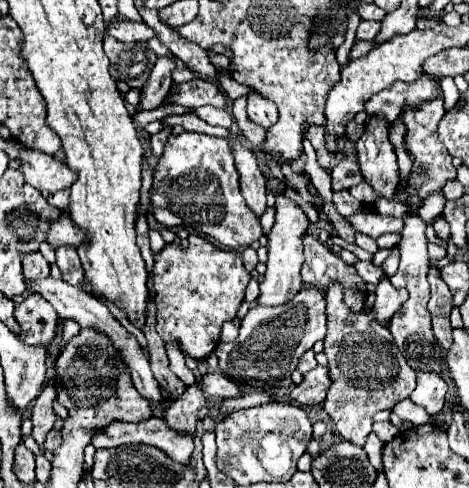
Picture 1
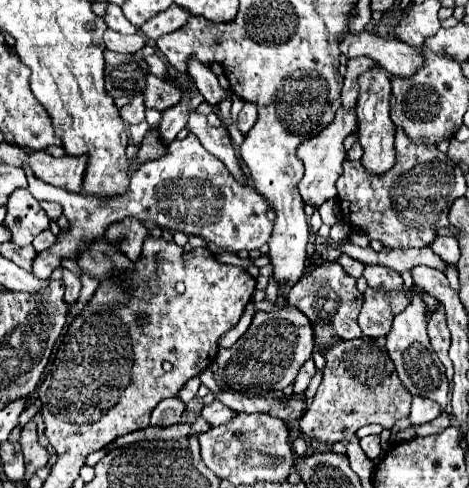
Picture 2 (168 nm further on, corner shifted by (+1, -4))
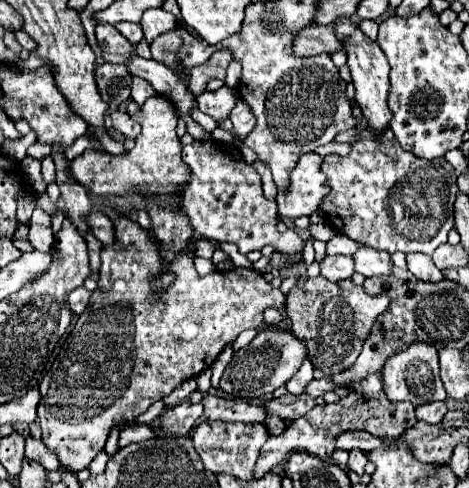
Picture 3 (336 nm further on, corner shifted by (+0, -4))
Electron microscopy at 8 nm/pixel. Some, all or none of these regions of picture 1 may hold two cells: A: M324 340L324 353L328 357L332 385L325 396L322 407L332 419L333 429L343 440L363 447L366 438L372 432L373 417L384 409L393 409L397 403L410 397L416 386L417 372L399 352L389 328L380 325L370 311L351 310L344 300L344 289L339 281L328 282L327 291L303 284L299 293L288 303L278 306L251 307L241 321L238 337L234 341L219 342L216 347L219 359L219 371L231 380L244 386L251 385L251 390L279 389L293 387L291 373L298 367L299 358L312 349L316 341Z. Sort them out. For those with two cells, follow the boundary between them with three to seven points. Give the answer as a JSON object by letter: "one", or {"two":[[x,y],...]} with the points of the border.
{"A":{"two":[[326,292],[325,313],[327,323],[324,339]]}}

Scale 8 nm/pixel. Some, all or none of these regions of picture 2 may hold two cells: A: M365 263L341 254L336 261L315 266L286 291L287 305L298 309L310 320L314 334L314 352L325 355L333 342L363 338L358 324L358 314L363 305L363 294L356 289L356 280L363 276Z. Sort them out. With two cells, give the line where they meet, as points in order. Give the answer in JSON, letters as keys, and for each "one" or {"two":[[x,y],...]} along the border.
{"A":{"two":[[335,262],[345,272],[356,279]]}}

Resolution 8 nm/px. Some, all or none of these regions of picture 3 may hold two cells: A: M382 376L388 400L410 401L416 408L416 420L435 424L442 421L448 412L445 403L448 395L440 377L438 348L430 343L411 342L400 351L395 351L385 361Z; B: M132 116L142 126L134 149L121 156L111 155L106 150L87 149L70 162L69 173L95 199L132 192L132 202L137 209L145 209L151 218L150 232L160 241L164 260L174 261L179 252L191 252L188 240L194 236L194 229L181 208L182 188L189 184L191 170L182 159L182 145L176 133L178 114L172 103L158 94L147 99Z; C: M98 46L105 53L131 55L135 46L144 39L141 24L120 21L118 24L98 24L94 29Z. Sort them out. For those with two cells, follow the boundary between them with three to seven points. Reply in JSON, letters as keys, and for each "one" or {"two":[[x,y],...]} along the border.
{"A":{"two":[[444,402],[431,401],[415,407]]},"B":"one","C":{"two":[[113,26],[124,36],[134,46]]}}

